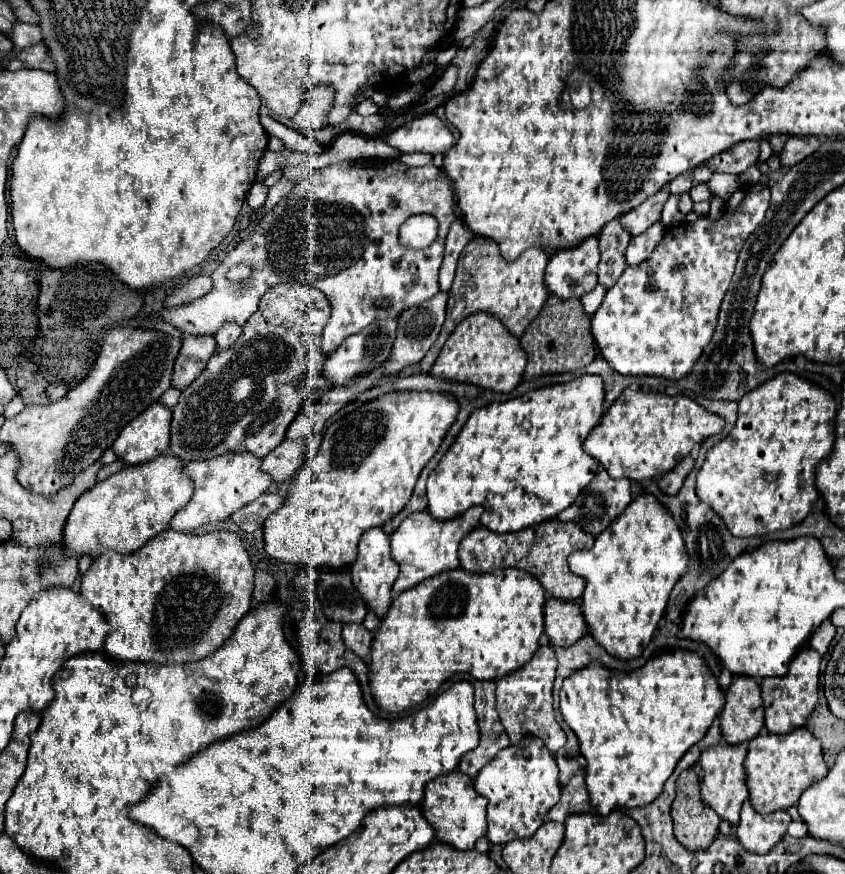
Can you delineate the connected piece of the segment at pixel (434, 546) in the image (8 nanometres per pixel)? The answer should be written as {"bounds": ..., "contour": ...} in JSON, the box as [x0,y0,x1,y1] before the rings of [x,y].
{"bounds":[391,506,483,594],"contour":[[[471,506],[469,510],[465,510],[463,514],[451,518],[451,520],[435,520],[427,510],[411,512],[411,516],[407,516],[401,522],[401,526],[391,534],[391,556],[397,560],[397,564],[401,568],[399,578],[393,584],[393,592],[401,594],[401,592],[417,586],[419,582],[423,582],[429,576],[459,568],[459,556],[457,556],[459,542],[463,540],[463,536],[467,532],[471,532],[471,528],[479,526],[481,514],[483,514],[483,508],[479,508],[479,506]]]}

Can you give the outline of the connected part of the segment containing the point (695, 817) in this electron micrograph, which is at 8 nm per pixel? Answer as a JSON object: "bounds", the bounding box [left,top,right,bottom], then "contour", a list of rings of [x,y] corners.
{"bounds":[671,768,721,850],"contour":[[[693,768],[681,772],[677,780],[677,798],[671,806],[675,838],[691,850],[703,850],[715,840],[721,818],[699,796],[699,778]]]}

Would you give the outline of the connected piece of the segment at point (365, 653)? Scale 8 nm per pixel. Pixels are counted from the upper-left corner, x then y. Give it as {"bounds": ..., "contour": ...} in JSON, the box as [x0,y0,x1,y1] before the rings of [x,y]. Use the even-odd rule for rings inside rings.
{"bounds":[343,624,373,660],"contour":[[[345,624],[343,626],[343,640],[357,656],[361,656],[363,660],[369,658],[373,634],[363,624]]]}

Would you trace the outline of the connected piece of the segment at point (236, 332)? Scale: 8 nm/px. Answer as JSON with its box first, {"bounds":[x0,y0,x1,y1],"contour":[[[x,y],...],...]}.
{"bounds":[215,322,241,350],"contour":[[[227,322],[223,324],[217,334],[215,334],[215,340],[217,340],[217,350],[227,350],[231,344],[235,344],[235,340],[241,336],[241,326],[239,324],[233,324],[233,322]]]}

